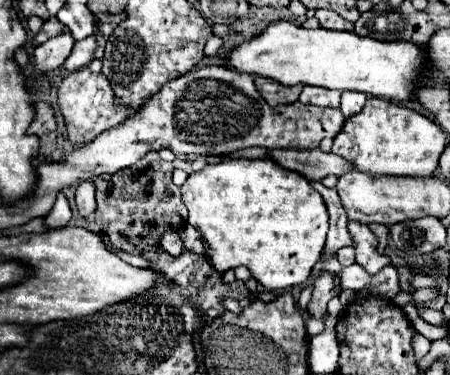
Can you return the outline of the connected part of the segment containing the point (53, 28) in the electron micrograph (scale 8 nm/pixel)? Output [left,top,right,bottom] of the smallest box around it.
[34,17,62,45]

